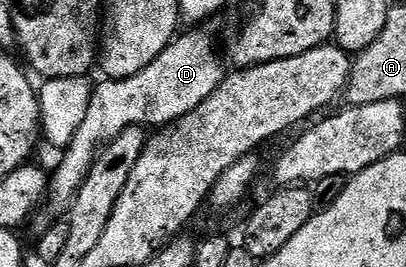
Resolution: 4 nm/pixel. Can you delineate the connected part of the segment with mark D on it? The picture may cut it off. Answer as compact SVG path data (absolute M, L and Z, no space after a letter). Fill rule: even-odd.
M188 31L185 35L184 32L177 34L171 45L157 59L150 61L150 65L146 65L146 69L142 69L142 73L134 73L134 77L125 79L101 78L101 83L97 82L93 86L90 109L86 109L86 121L82 121L78 133L74 133L72 144L63 148L61 155L64 156L61 157L56 172L54 170L51 172L46 196L46 211L48 207L49 213L56 215L52 217L60 217L71 208L72 203L76 200L78 189L86 181L92 164L96 161L98 152L113 139L118 138L125 129L130 126L163 129L177 123L179 119L186 117L194 109L198 109L198 105L202 105L202 101L206 101L206 97L210 97L210 93L214 93L214 89L218 89L225 74L226 67L224 68L220 64L220 59L216 56L216 51L212 48L211 37L203 35L200 31Z

